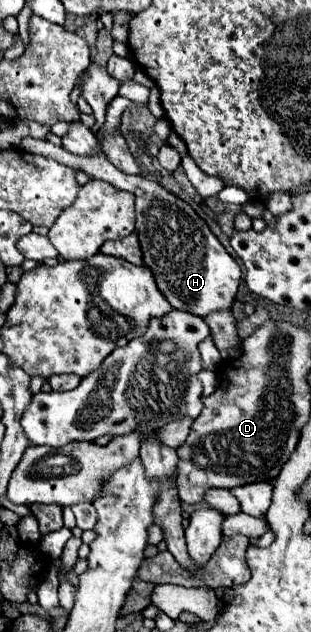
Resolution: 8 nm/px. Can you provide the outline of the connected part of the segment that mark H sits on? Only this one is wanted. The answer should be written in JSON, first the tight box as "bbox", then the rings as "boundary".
{"bbox":[21,97,241,317],"boundary":[[[115,97],[107,105],[107,115],[105,123],[99,127],[97,143],[99,143],[99,153],[93,155],[73,155],[61,145],[53,145],[43,139],[31,139],[25,137],[21,141],[21,149],[27,153],[37,153],[43,157],[49,157],[53,161],[59,161],[61,165],[67,165],[75,171],[83,171],[91,179],[101,179],[107,181],[119,189],[131,191],[135,195],[135,211],[137,211],[137,237],[141,243],[143,251],[143,261],[151,269],[157,289],[163,293],[163,297],[171,303],[173,309],[177,311],[187,311],[197,317],[207,317],[213,311],[229,311],[235,293],[239,287],[241,279],[241,269],[235,263],[235,259],[225,251],[225,247],[219,243],[219,239],[211,233],[209,225],[195,213],[195,209],[161,187],[157,181],[139,177],[139,175],[127,175],[119,171],[115,165],[109,163],[107,155],[101,149],[101,139],[109,135],[119,135],[119,125],[121,125],[121,113],[133,105],[125,97]]]}

